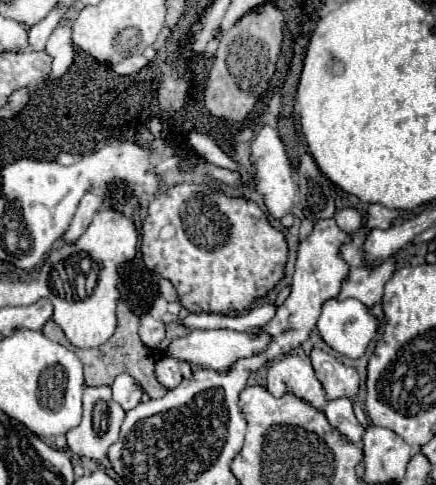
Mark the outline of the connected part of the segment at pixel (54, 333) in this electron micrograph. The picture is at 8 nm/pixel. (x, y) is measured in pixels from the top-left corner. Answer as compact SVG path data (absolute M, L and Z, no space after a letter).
M117 303L117 329L115 329L113 337L107 343L103 343L101 347L97 347L97 349L79 349L79 347L71 345L71 341L65 337L65 333L61 333L61 327L57 323L53 323L53 321L49 321L43 327L43 333L51 341L57 341L57 343L65 345L67 349L71 349L81 359L81 363L85 367L85 385L113 385L113 379L119 373L127 373L127 375L131 375L141 385L141 389L151 399L157 399L157 397L163 397L167 393L167 389L155 377L155 371L153 371L155 363L151 359L151 351L141 343L141 339L137 335L137 325L139 325L139 317L133 315L127 309L127 305Z

